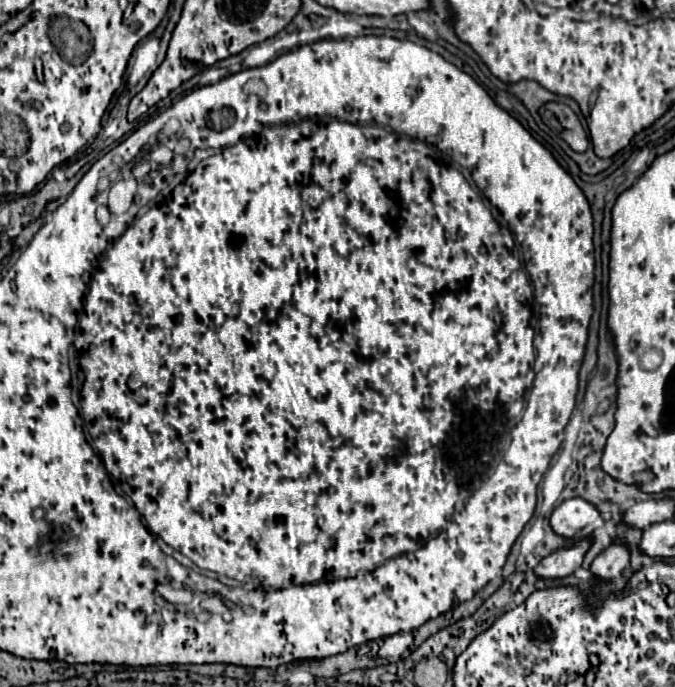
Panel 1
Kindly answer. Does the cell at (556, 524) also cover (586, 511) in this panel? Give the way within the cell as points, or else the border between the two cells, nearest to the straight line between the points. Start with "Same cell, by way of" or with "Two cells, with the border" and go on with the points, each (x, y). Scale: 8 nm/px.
Same cell, by way of (557, 518), (574, 517)

